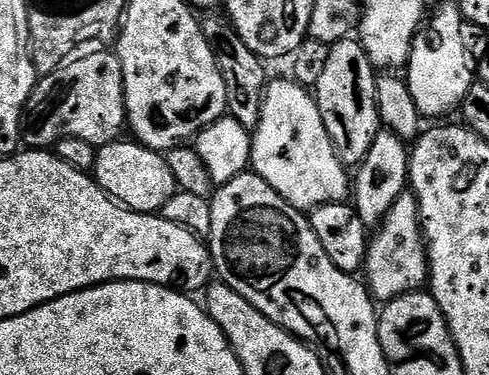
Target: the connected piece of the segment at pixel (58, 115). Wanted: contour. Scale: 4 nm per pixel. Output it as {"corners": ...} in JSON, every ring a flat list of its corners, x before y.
{"corners":[[115,50,96,51,93,55,73,58,65,67,59,67,54,73,43,76,28,98,24,107,24,116,20,118,22,143,28,149,48,149,62,139,81,139,94,148,105,147,121,138,120,130,125,130,124,78,122,65]]}

